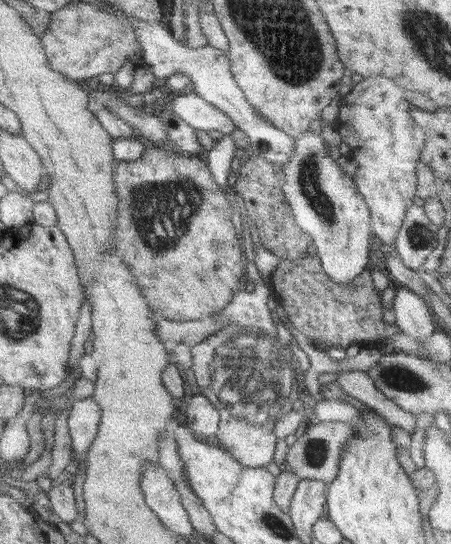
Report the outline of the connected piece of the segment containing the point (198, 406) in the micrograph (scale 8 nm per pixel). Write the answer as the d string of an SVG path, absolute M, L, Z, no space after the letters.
M204 393L191 397L190 406L184 409L187 427L201 438L218 436L222 423L219 409Z

